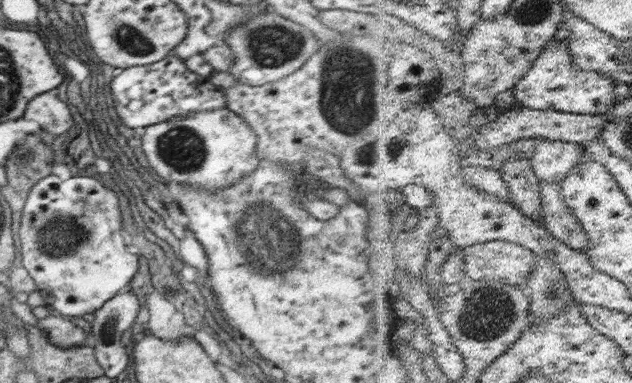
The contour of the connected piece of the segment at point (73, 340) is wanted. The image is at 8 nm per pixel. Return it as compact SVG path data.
M52 317L37 319L37 326L45 333L47 339L57 345L64 347L83 346L85 341L91 337L84 329L77 326L72 318Z

